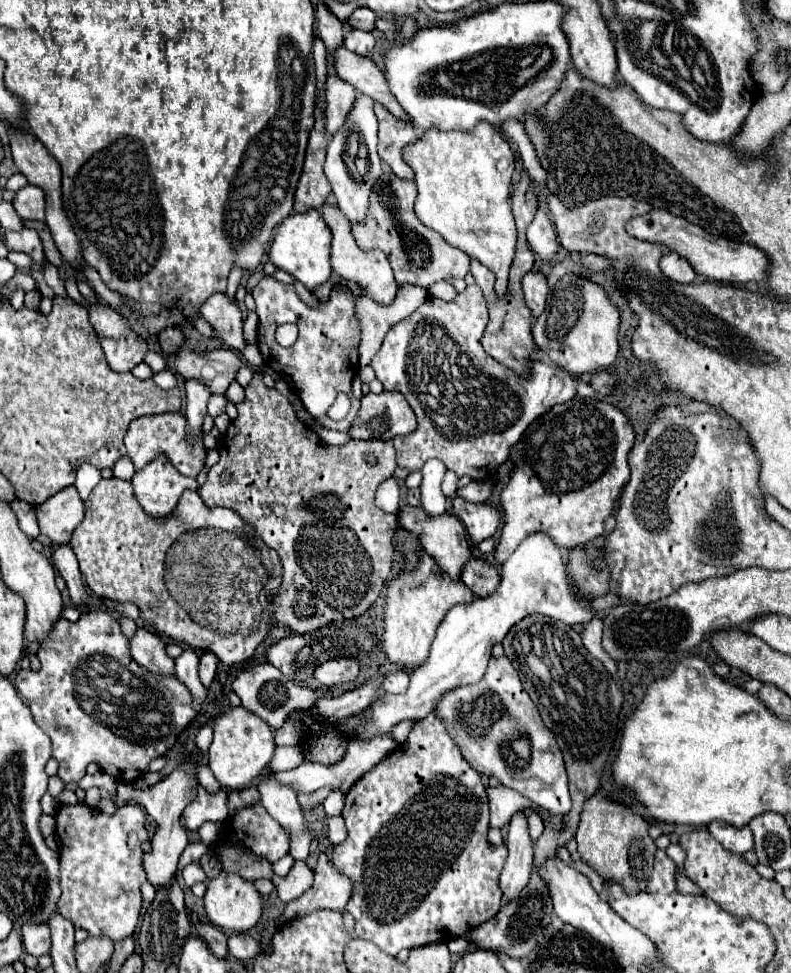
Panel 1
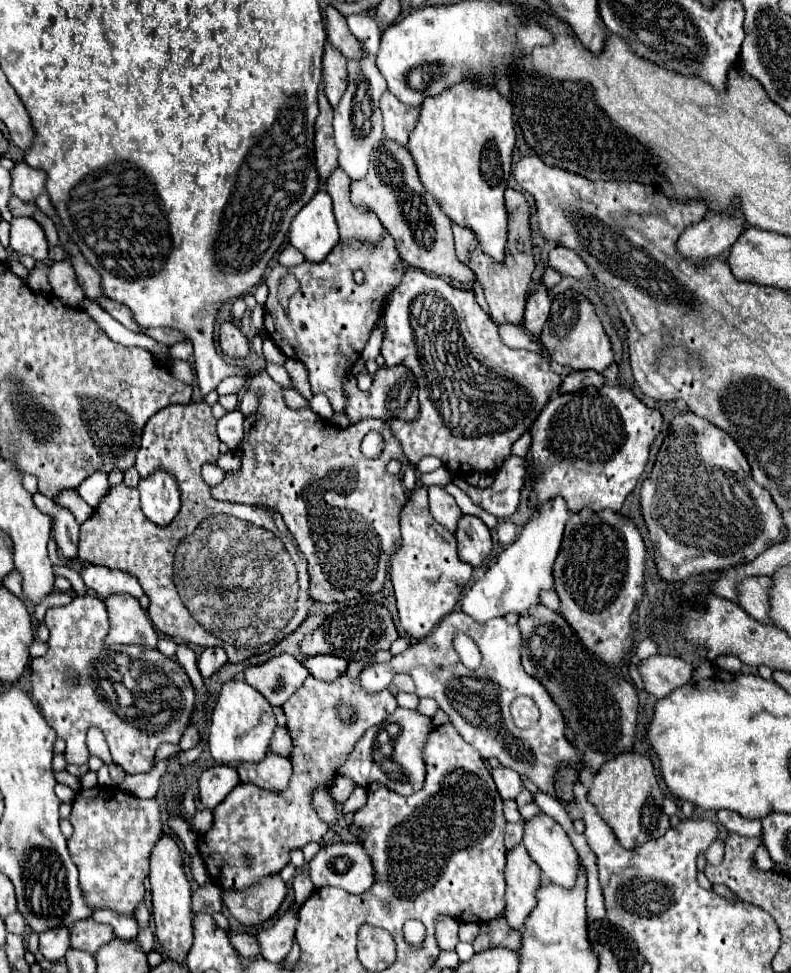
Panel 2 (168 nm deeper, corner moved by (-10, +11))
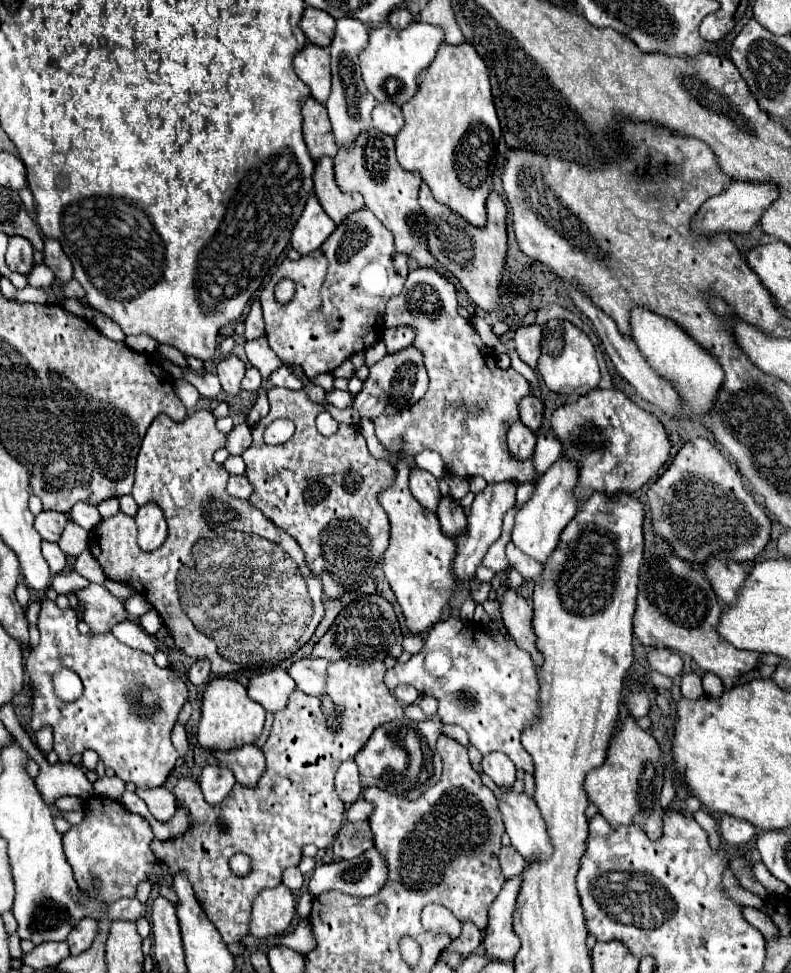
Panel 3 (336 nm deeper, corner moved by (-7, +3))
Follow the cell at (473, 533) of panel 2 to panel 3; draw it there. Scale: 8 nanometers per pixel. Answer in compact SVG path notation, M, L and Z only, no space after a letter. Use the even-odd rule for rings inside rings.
M442 498L442 504L438 506L438 520L442 524L442 532L454 542L466 532L466 514L462 506L450 498Z

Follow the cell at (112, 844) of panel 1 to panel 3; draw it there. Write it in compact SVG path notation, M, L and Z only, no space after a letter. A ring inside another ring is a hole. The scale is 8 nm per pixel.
M100 796L90 798L86 802L82 822L78 826L72 826L62 838L64 838L64 854L74 870L78 886L94 900L104 900L106 904L112 904L120 898L134 898L136 886L142 880L150 880L158 866L158 858L154 856L154 850L152 850L154 834L152 834L150 822L144 816L128 812L122 802L116 802L110 798L100 798Z

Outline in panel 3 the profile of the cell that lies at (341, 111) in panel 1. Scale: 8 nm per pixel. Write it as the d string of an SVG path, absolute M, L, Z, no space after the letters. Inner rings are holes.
M308 44L302 52L298 52L294 60L294 70L310 86L312 96L320 104L326 104L332 92L332 72L330 72L328 50Z

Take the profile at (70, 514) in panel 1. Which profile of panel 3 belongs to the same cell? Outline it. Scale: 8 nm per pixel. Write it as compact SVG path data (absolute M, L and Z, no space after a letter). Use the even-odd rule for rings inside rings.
M70 520L70 522L66 524L66 528L64 528L64 532L62 532L62 538L60 538L58 546L62 548L64 554L76 558L76 556L80 556L84 550L88 550L88 538L90 538L90 532Z

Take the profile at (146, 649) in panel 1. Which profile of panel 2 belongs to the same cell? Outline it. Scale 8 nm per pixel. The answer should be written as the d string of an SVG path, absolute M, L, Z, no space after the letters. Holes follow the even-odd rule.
M111 594L103 600L109 612L109 632L105 636L105 646L111 644L141 644L157 646L157 632L139 606L139 602L129 594Z

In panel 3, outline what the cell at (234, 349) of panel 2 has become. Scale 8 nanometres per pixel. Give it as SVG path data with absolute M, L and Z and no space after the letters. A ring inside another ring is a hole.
M230 354L230 356L222 358L222 360L218 362L216 374L218 374L220 382L222 382L224 392L228 392L228 394L232 394L232 396L238 394L238 392L240 392L240 382L242 382L242 378L244 378L244 372L246 372L246 366L244 366L244 362L242 362L238 356Z

